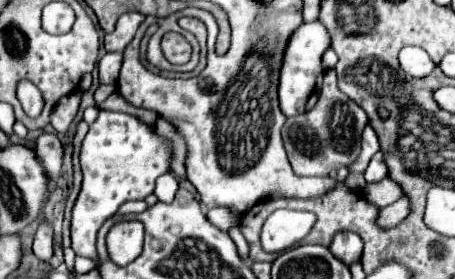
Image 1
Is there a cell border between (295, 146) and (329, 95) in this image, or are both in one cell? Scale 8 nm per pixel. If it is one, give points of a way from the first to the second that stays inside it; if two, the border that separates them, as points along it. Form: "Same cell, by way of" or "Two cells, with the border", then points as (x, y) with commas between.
Same cell, by way of (313, 118)

